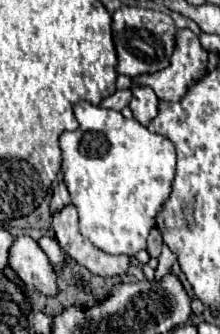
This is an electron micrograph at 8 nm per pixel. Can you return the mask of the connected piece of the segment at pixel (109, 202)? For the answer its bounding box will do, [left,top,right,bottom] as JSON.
[58,100,176,256]

